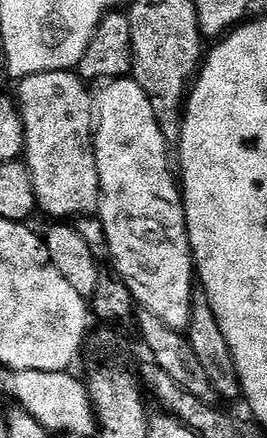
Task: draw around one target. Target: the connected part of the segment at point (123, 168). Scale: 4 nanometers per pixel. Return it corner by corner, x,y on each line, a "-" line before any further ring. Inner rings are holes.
105,80
97,88
100,89
95,89
92,98
94,139
90,148
96,154
100,179
98,219
106,230
110,264
113,264
111,267
115,275
124,281
133,301
140,308
162,318
166,326
177,330
187,329
194,291
194,261
188,241
182,188
174,175
173,161
172,164
168,161
170,145
158,126
158,118
154,118
154,106
150,106
146,90
142,90
136,80

